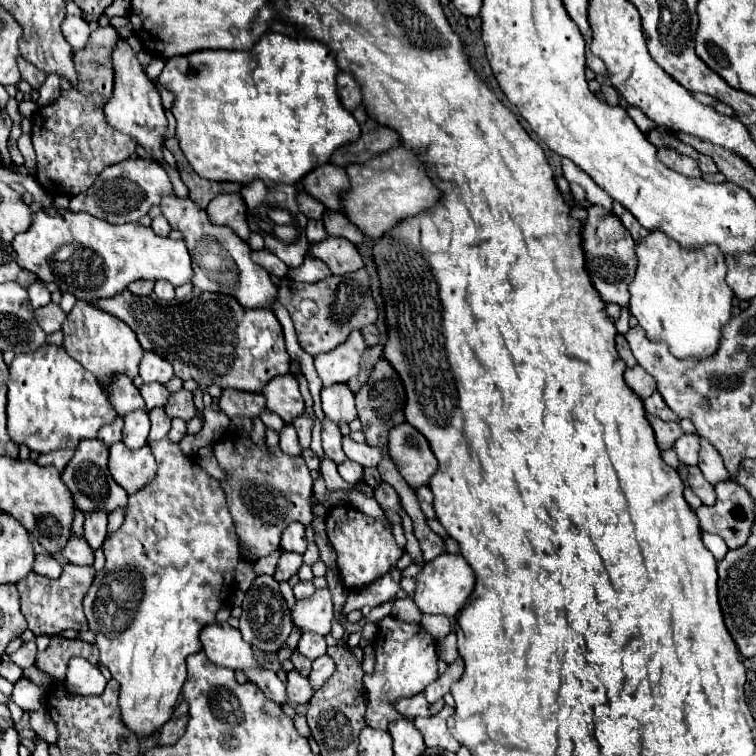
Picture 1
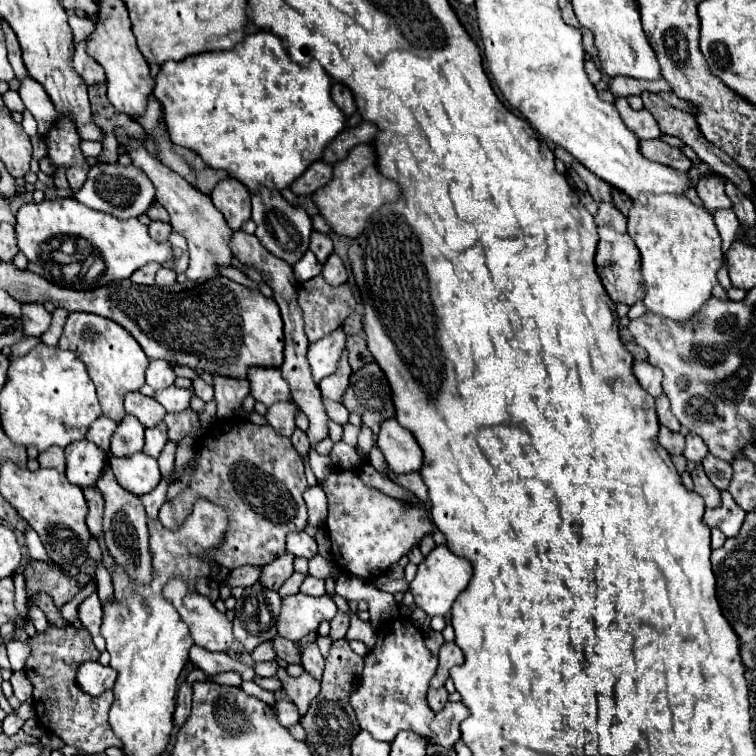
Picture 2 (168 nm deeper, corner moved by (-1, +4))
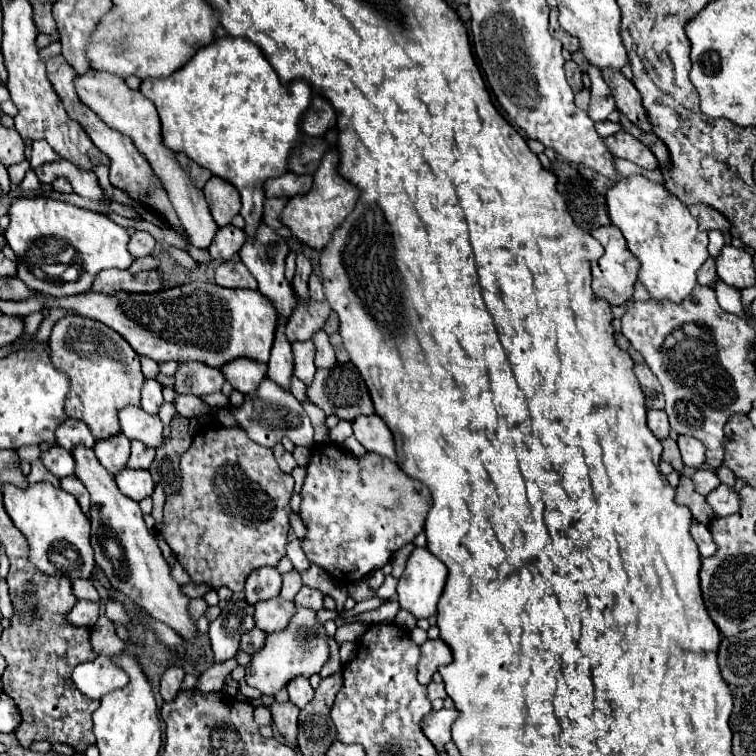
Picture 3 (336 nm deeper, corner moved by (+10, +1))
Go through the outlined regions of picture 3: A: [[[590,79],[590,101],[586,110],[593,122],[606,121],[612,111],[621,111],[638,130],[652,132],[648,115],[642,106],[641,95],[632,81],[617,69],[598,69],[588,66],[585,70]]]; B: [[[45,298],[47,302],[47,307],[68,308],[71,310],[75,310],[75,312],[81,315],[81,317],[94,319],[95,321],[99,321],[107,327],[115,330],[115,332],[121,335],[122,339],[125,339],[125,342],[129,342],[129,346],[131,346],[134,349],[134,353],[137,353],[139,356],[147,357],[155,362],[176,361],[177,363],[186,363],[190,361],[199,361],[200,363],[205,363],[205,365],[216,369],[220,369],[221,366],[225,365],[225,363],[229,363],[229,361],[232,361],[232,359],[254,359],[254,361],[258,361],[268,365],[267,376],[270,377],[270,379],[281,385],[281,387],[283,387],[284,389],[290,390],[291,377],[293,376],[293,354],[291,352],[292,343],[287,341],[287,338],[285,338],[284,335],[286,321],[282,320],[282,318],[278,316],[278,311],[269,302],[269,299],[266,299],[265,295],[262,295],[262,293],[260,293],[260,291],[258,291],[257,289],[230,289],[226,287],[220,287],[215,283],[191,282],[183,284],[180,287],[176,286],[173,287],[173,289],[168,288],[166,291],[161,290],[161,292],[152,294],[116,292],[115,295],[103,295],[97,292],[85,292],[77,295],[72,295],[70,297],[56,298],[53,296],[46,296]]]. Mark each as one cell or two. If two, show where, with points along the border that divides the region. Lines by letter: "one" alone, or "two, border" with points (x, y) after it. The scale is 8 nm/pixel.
A: two, border (600, 70), (600, 75), (607, 85), (616, 107)
B: two, border (279, 317), (273, 340), (267, 363)

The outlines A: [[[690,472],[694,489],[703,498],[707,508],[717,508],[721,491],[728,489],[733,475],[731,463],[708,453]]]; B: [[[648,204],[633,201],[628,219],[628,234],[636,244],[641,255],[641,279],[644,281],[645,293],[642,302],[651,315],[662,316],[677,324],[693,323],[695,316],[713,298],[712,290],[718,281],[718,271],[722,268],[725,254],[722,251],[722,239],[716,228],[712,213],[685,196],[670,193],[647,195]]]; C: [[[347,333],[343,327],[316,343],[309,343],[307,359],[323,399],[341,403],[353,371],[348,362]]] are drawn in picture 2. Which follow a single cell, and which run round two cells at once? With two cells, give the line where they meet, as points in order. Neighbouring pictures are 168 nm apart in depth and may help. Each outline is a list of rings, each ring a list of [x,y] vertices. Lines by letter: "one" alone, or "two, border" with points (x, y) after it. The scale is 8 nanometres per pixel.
A: two, border (701, 463), (707, 478), (720, 491)
B: one
C: two, border (345, 351), (339, 359), (335, 372), (324, 377), (318, 383)

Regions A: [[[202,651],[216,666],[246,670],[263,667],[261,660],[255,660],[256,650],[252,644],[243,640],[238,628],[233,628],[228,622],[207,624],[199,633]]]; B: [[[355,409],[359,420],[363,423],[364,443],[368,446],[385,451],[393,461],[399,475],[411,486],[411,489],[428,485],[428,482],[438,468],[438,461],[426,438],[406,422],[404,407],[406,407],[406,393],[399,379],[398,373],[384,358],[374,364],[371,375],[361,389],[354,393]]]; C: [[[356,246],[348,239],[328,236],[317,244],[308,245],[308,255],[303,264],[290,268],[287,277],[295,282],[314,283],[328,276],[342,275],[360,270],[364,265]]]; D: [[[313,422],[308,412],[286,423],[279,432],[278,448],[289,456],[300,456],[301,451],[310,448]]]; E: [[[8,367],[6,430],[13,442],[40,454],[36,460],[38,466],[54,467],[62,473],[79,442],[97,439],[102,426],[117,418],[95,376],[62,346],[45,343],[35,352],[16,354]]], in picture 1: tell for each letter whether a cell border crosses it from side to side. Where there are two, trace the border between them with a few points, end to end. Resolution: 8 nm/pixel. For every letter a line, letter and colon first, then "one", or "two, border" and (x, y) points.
A: one
B: two, border (405, 421), (394, 426), (388, 432), (386, 450)
C: two, border (308, 255), (319, 257), (332, 274)
D: two, border (292, 423), (291, 425), (295, 430), (300, 451)
E: two, border (73, 451), (68, 448), (60, 448), (40, 454)

